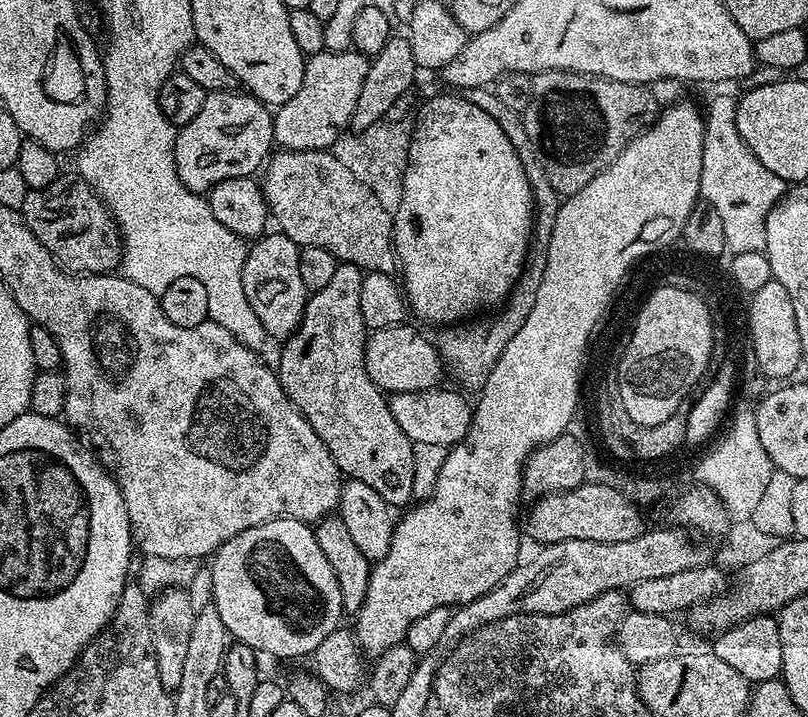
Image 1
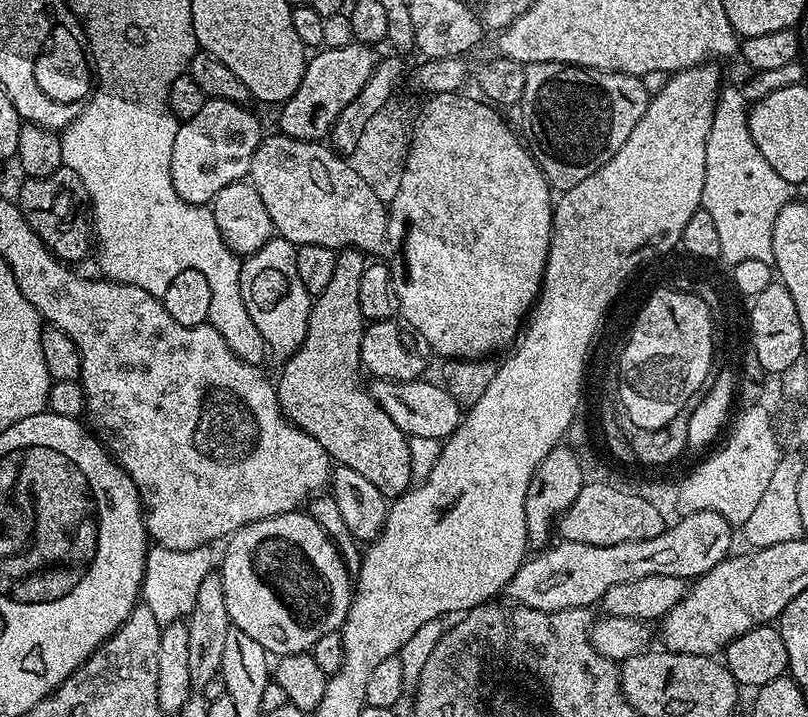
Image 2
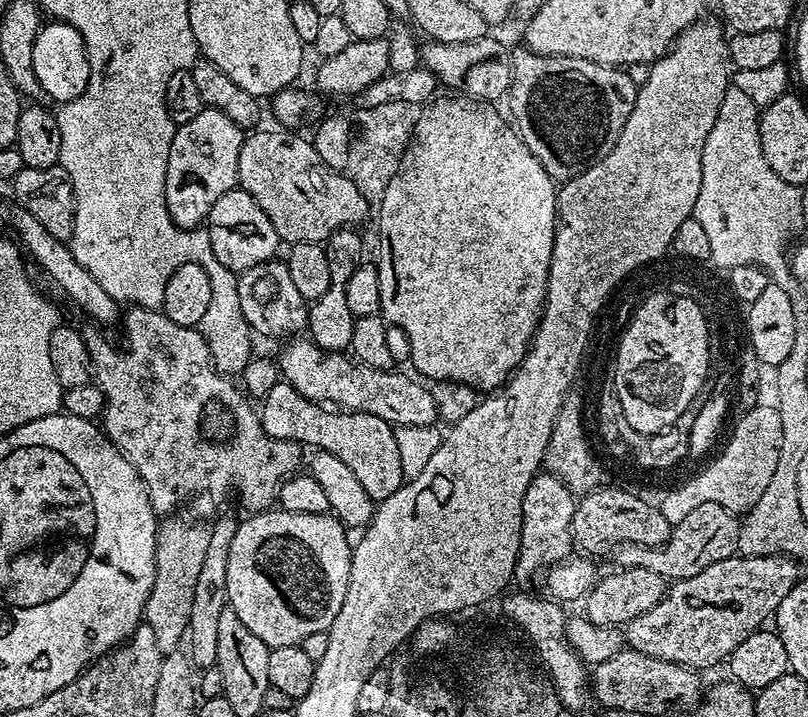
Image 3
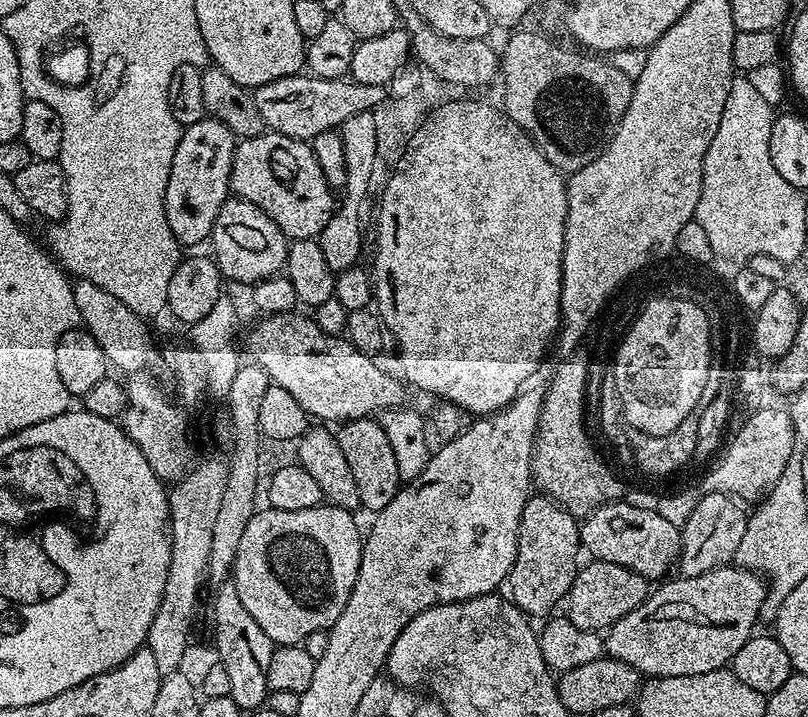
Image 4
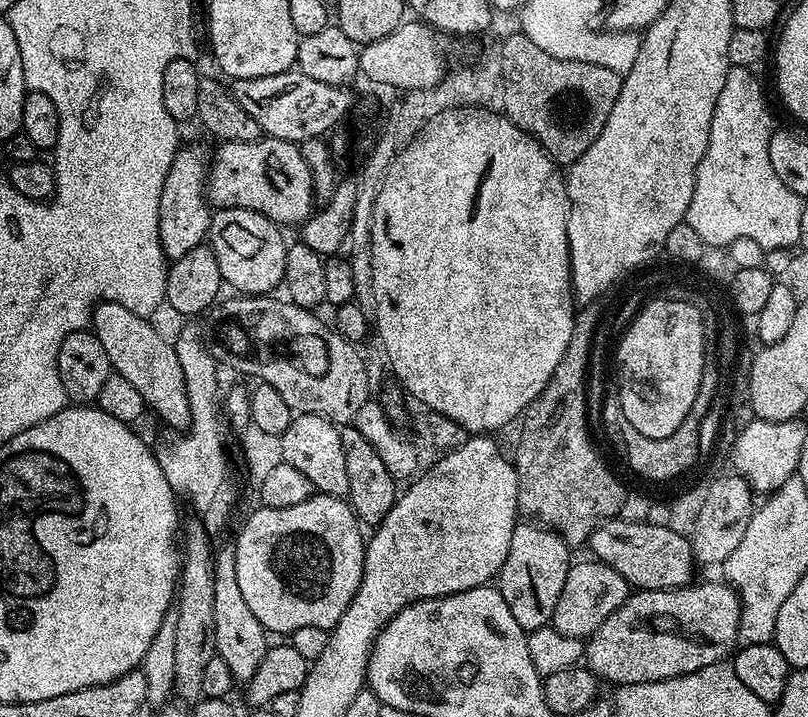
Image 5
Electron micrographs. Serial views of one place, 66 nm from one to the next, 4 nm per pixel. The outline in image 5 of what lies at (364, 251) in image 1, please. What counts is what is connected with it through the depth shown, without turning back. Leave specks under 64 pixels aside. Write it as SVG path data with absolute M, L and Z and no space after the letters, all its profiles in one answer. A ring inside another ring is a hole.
M264 136L254 142L223 142L219 145L220 149L215 149L212 157L212 166L208 170L208 198L209 201L217 209L222 208L245 208L246 210L254 210L255 212L261 212L266 218L270 218L277 224L277 226L285 226L284 224L296 224L295 226L303 225L304 221L312 215L314 211L314 199L312 190L311 170L306 164L305 159L300 153L299 143L290 140L279 140L273 136Z

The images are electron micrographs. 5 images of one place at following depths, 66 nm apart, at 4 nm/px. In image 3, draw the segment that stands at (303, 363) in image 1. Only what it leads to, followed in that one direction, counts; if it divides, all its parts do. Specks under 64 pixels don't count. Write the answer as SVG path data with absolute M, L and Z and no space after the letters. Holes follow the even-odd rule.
M352 226L340 228L324 244L326 258L330 258L332 285L330 290L326 290L326 294L322 294L322 298L311 301L306 332L312 335L310 337L311 343L317 348L324 349L325 352L338 352L347 349L352 342L356 317L352 315L350 305L346 302L344 287L346 282L350 282L350 274L354 274L356 267L365 259L364 240L356 231L357 229ZM293 396L292 405L288 408L287 435L291 439L304 446L313 444L313 449L327 450L342 458L342 462L354 470L358 482L362 482L362 487L366 489L366 494L370 494L373 502L390 498L390 494L404 485L406 479L393 425L369 412L333 410L315 400L309 400L307 396Z

